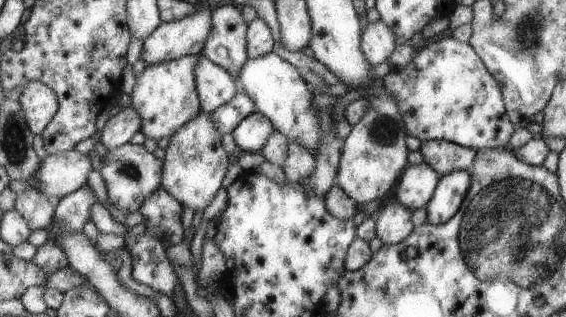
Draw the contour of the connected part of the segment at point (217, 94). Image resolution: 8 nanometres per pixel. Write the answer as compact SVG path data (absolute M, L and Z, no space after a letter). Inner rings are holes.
M202 56L195 73L203 110L207 113L229 103L240 91L240 83L233 74L208 57Z

